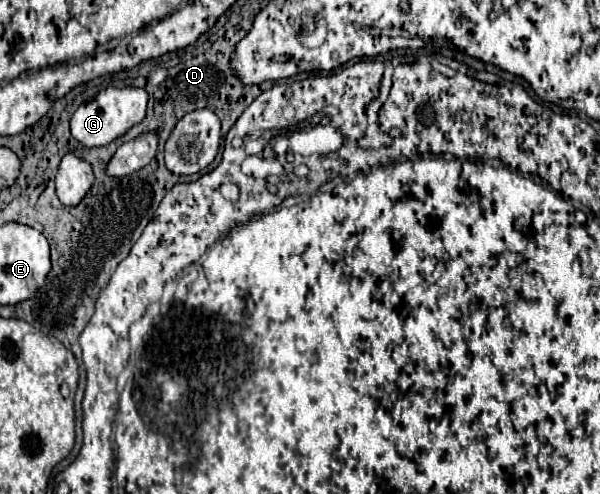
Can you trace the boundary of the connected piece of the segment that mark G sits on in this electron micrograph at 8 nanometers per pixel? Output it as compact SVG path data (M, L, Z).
M107 87L103 89L93 101L83 103L71 117L71 135L75 141L79 141L83 147L103 147L117 137L125 135L133 125L141 123L147 109L147 93L145 89L135 87Z

